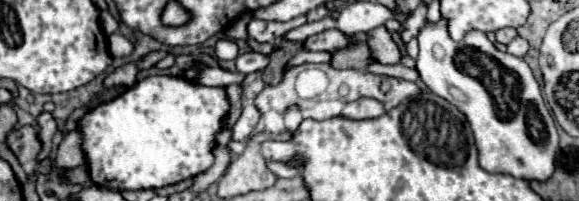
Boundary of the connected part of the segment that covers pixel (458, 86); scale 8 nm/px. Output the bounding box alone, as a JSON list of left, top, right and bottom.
[416,18,558,180]

